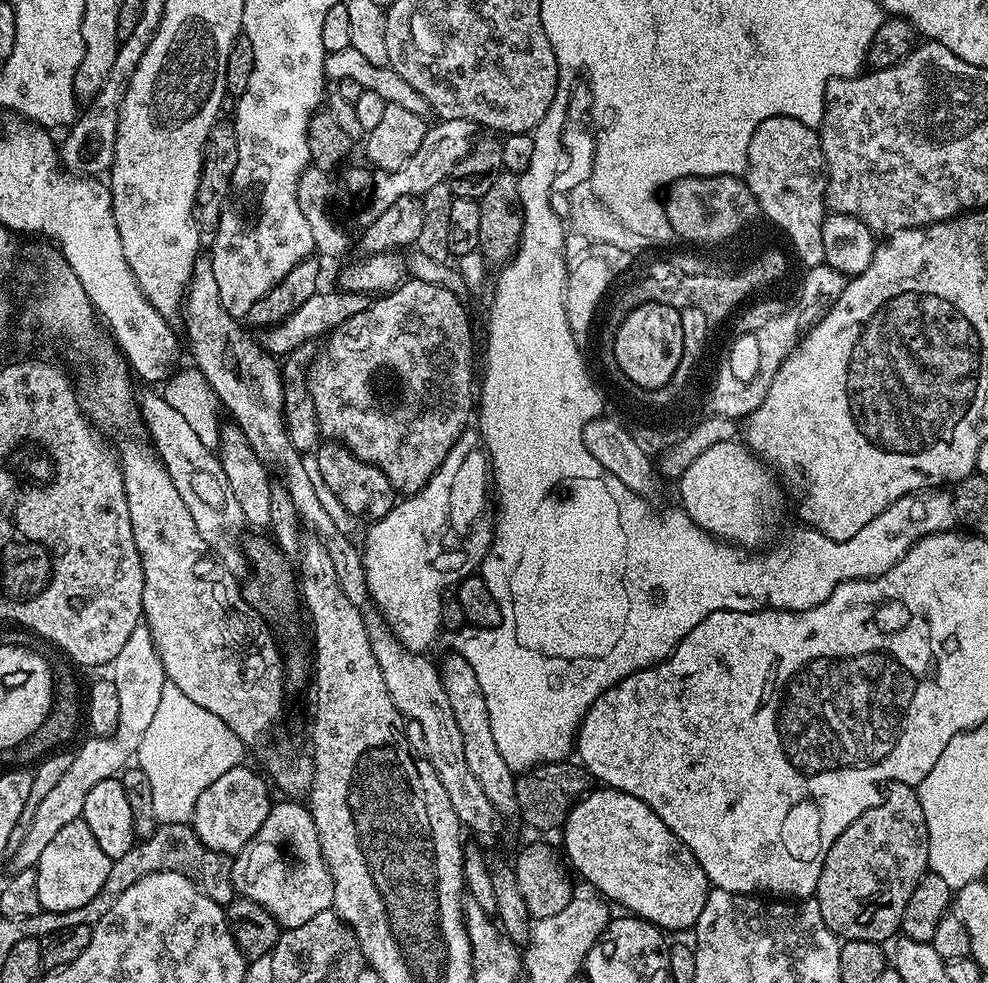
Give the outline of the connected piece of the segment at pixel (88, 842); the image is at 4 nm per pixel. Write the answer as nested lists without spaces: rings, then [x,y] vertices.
[[[83,818],[70,822],[70,826],[62,826],[62,830],[58,830],[58,834],[54,834],[54,839],[46,845],[46,850],[42,850],[42,858],[38,858],[35,866],[41,909],[45,912],[69,912],[78,910],[78,906],[86,906],[86,902],[90,902],[90,898],[102,890],[102,882],[106,882],[111,865],[112,859],[102,851],[102,846],[98,846],[94,834],[90,834],[90,826],[86,826]]]

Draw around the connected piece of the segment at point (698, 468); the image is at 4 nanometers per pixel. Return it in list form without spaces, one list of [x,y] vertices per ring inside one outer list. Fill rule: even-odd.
[[[739,439],[727,440],[710,446],[710,450],[698,454],[698,458],[686,466],[686,474],[682,474],[678,482],[679,503],[684,513],[717,541],[744,550],[756,550],[759,544],[767,542],[776,524],[776,511],[780,508],[776,484],[777,477],[770,471],[769,465],[747,443]]]

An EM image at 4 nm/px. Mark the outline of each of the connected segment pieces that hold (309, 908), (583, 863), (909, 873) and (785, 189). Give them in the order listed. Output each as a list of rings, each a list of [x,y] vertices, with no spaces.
[[[292,798],[281,799],[281,804],[273,803],[265,822],[242,851],[235,853],[232,864],[232,884],[236,887],[235,895],[258,902],[279,922],[281,929],[297,928],[314,914],[329,911],[334,898],[334,882],[328,873],[328,867],[322,854],[322,846],[318,842],[318,830],[314,826],[314,818],[303,803]]]
[[[600,786],[597,789],[597,792],[595,789],[583,796],[568,811],[564,820],[563,855],[566,860],[568,855],[567,863],[572,863],[580,871],[581,878],[589,880],[605,901],[613,905],[621,904],[624,907],[621,909],[639,916],[642,920],[649,920],[665,933],[695,929],[698,914],[702,914],[702,906],[706,906],[710,891],[706,874],[702,866],[698,866],[698,858],[690,854],[688,847],[672,833],[666,822],[662,822],[662,818],[658,818],[658,814],[654,814],[654,810],[650,810],[650,806],[646,806],[646,802],[620,791],[619,788]]]
[[[895,782],[887,785],[888,793],[884,796],[884,801],[873,803],[870,810],[866,810],[858,818],[854,818],[854,822],[850,822],[850,826],[846,826],[846,830],[842,830],[842,834],[834,842],[834,846],[830,846],[830,854],[826,854],[826,862],[822,866],[822,874],[818,878],[818,886],[816,887],[815,900],[822,910],[822,922],[826,922],[826,926],[839,936],[841,941],[845,940],[874,940],[877,942],[885,942],[892,935],[900,932],[900,923],[902,922],[902,914],[906,914],[906,902],[910,902],[910,894],[914,894],[914,886],[918,886],[918,882],[929,871],[928,867],[928,831],[926,830],[926,814],[922,814],[922,802],[918,798],[915,787],[910,784],[897,784]]]
[[[766,118],[766,122],[754,130],[746,159],[746,183],[762,216],[788,235],[805,269],[823,264],[822,226],[826,215],[828,178],[819,131],[794,118]]]

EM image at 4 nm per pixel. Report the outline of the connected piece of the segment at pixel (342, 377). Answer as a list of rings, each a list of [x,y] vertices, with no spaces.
[[[405,282],[393,292],[381,295],[373,299],[368,308],[360,314],[354,314],[343,325],[335,328],[327,337],[328,345],[319,349],[318,355],[311,361],[306,372],[308,395],[314,402],[316,417],[320,423],[320,436],[332,442],[339,442],[358,457],[362,462],[374,465],[379,472],[386,474],[386,478],[392,483],[393,488],[401,497],[407,498],[422,490],[426,482],[442,466],[446,454],[458,442],[458,438],[469,427],[468,419],[474,416],[474,384],[472,388],[472,328],[468,322],[468,316],[460,302],[461,297],[457,293],[439,288],[433,284],[419,282]]]

